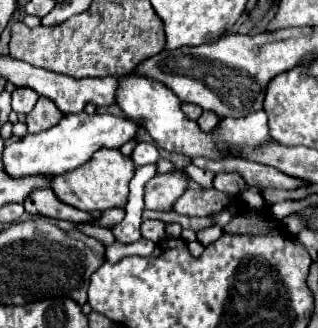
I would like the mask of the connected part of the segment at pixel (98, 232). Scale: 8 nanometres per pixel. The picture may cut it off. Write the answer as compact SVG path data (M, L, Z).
M78 224L77 230L100 240L105 246L113 244L116 240L108 228L97 227L91 224Z

